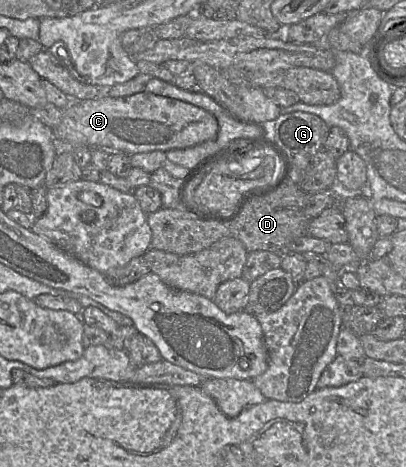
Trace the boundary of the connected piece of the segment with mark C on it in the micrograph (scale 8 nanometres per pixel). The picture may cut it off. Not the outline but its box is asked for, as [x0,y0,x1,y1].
[52,91,218,155]

